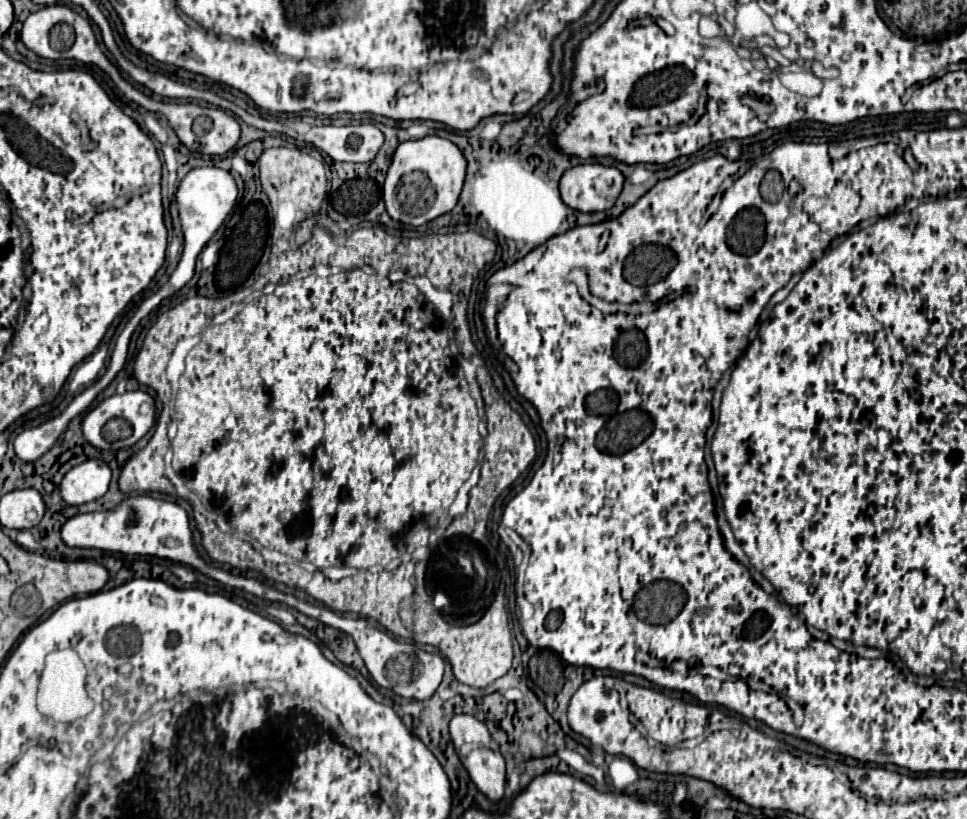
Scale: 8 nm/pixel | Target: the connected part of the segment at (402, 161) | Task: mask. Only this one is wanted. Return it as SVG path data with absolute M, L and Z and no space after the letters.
M425 136L421 140L399 144L383 186L383 198L389 216L403 224L421 226L451 212L459 200L465 182L465 170L467 160L463 152L447 138Z

